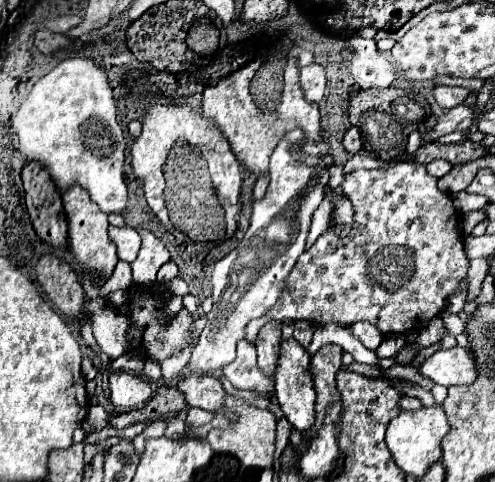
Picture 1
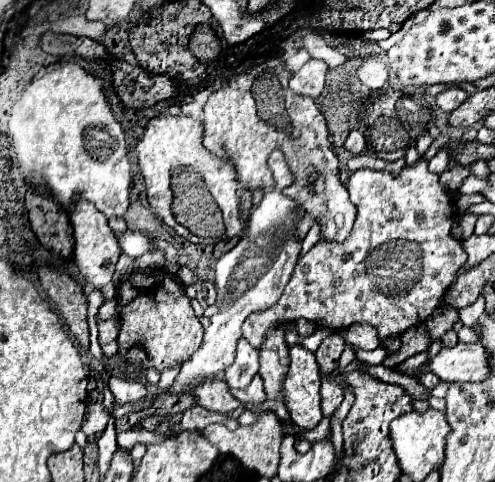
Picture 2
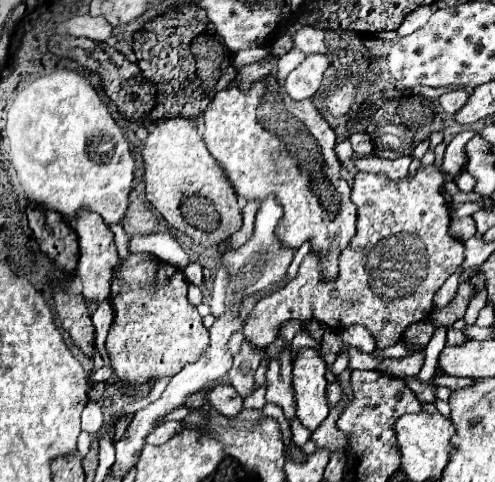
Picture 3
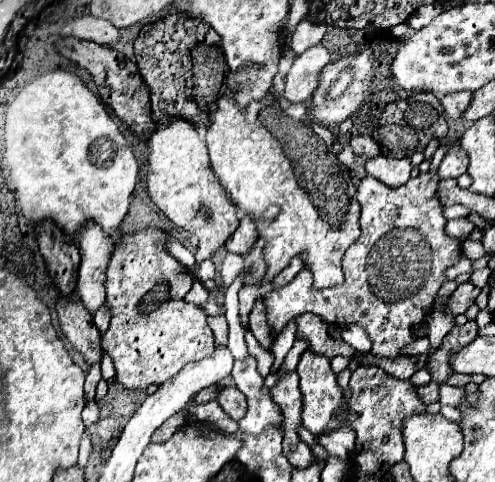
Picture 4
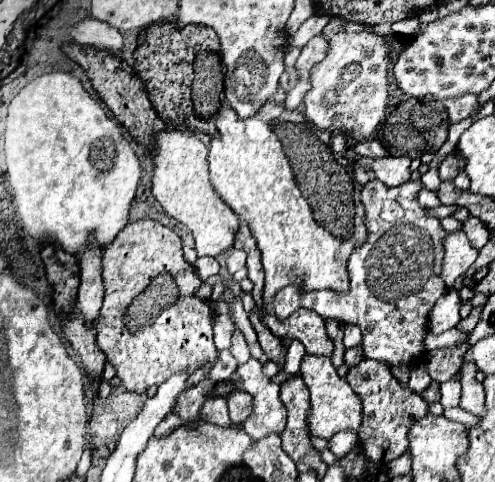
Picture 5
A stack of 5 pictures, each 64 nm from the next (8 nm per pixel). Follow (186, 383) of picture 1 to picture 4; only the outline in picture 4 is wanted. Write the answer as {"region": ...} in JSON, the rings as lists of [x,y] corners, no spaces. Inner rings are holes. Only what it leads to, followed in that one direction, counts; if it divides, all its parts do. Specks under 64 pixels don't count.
{"region":[[[234,386],[222,388],[220,394],[218,394],[218,398],[216,398],[216,402],[218,402],[220,408],[222,408],[232,420],[236,420],[236,422],[238,422],[238,420],[246,414],[246,410],[248,410],[244,394],[242,394],[238,388],[234,388]]]}

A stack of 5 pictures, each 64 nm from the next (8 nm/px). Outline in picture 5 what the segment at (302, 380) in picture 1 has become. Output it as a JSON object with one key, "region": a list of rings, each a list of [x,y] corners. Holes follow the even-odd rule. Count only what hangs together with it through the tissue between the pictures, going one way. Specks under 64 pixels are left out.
{"region":[[[306,354],[300,364],[300,376],[310,392],[310,412],[308,412],[308,430],[320,438],[332,438],[340,430],[358,432],[360,426],[360,398],[352,392],[350,384],[336,374],[332,360],[328,356]]]}

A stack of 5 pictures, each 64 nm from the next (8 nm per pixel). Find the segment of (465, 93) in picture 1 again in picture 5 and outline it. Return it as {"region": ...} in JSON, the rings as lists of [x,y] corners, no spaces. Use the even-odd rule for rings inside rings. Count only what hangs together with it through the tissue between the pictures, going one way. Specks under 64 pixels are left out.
{"region":[[[464,94],[464,96],[456,96],[456,98],[448,98],[448,100],[444,100],[444,108],[448,112],[448,120],[452,124],[456,124],[456,122],[476,114],[476,96]]]}

